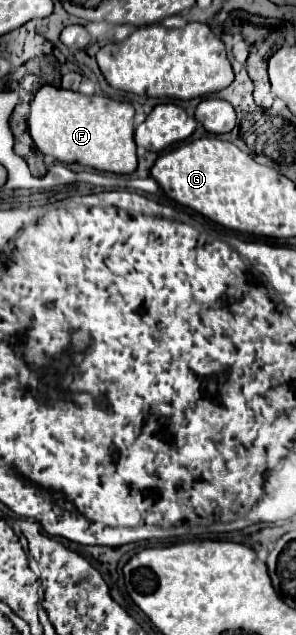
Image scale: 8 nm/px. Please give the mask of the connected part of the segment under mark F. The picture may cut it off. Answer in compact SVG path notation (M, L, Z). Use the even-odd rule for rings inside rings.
M43 85L31 103L29 133L43 155L51 155L61 163L79 163L97 171L129 175L137 169L133 117L135 109L129 103Z

